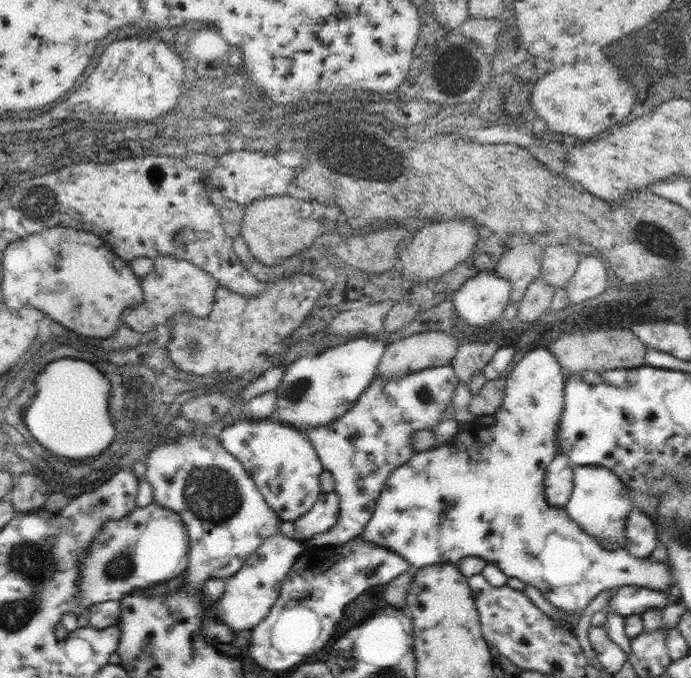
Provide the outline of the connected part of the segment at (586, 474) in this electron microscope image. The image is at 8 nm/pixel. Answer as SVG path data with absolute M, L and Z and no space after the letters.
M573 466L573 494L565 514L605 550L613 552L617 548L625 548L625 524L633 508L635 504L629 488L619 480L617 474L603 466Z

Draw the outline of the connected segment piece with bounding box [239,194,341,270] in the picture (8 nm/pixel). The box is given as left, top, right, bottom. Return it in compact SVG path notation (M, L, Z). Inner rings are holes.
M283 194L283 196L267 196L261 200L253 200L245 210L245 218L243 218L239 236L245 240L251 254L263 266L269 266L271 270L277 268L277 264L275 264L277 260L287 260L299 252L305 252L309 244L313 244L317 238L327 234L333 228L335 218L341 212L339 206L327 206L327 204L321 204L319 200L315 200L315 202L309 202L311 214L301 218L301 216L293 214L295 204L297 204L295 198Z

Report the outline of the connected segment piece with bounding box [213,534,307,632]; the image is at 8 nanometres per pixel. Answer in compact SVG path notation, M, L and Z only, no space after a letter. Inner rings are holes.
M281 534L263 540L259 544L259 548L245 560L243 568L237 574L223 580L225 582L223 594L213 604L215 620L219 624L229 626L233 632L237 632L237 630L247 630L249 632L255 624L259 624L269 614L269 608L273 606L273 602L277 600L277 596L281 592L283 580L287 578L293 562L303 552L307 552L307 546L303 542L291 540L291 538L281 536Z

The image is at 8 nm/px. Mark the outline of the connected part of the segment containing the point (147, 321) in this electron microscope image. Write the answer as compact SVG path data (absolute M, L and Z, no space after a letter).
M157 258L153 262L153 270L145 274L141 280L143 304L135 308L123 310L123 324L129 326L137 334L151 334L159 324L173 324L177 316L193 316L193 318L209 318L215 304L215 290L219 288L217 280L213 280L205 270L177 258Z

